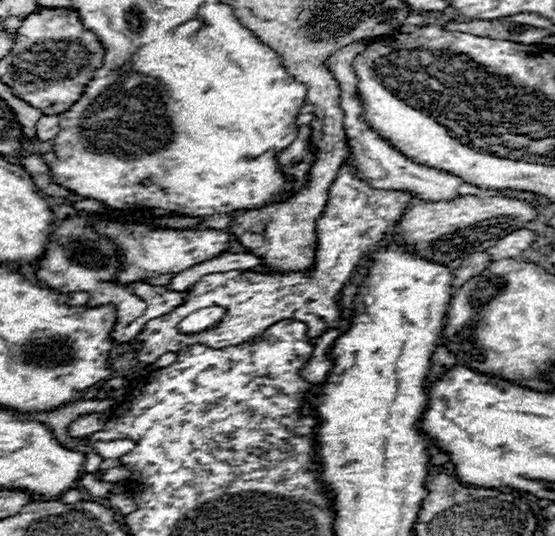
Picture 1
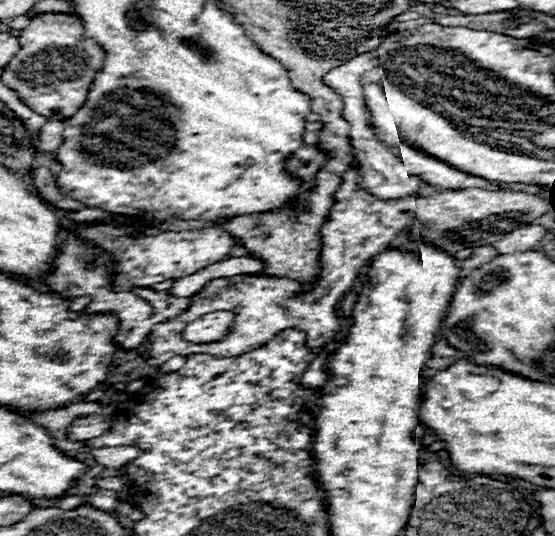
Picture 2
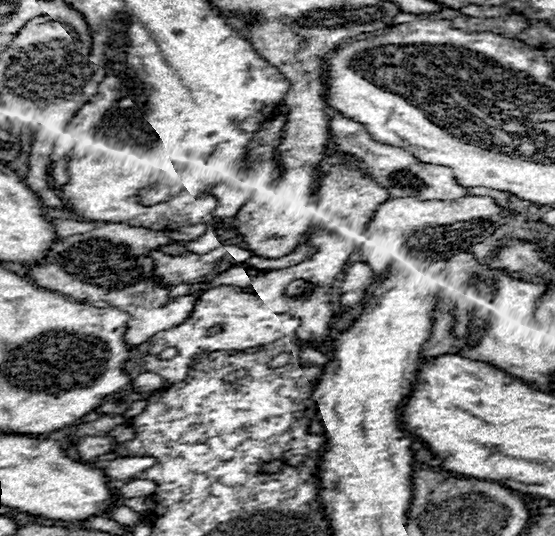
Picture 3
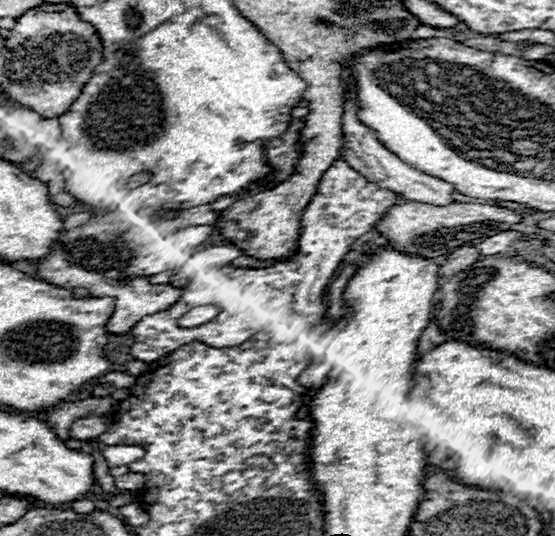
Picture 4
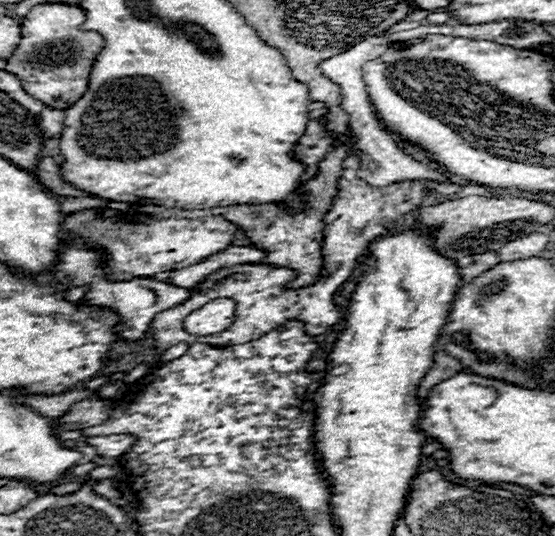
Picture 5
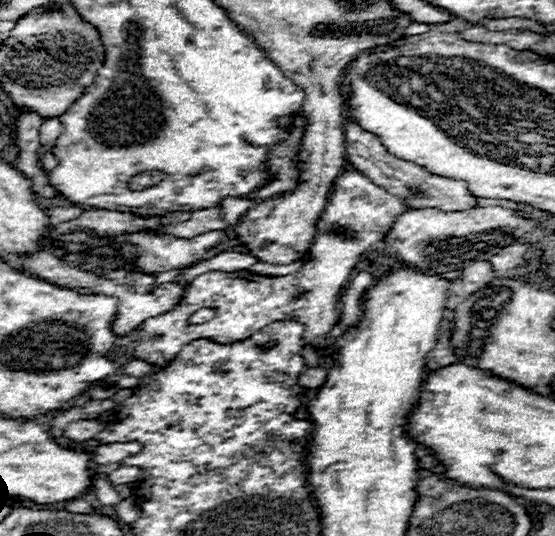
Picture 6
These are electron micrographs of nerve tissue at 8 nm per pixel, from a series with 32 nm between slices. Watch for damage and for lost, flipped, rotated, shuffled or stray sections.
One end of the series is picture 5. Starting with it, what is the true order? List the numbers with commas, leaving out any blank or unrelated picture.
5, 2, 1, 4, 6, 3

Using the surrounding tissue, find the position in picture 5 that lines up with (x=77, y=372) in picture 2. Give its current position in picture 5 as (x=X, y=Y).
(x=77, y=362)

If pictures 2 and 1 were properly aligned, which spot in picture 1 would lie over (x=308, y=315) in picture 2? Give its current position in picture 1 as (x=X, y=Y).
(x=308, y=306)

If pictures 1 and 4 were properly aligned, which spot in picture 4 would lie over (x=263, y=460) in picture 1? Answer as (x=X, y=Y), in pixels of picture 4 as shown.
(x=267, y=464)

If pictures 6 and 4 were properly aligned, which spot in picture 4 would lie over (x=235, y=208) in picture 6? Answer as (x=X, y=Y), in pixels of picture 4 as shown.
(x=221, y=205)

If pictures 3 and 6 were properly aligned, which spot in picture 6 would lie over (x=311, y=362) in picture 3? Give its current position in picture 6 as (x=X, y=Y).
(x=314, y=371)

